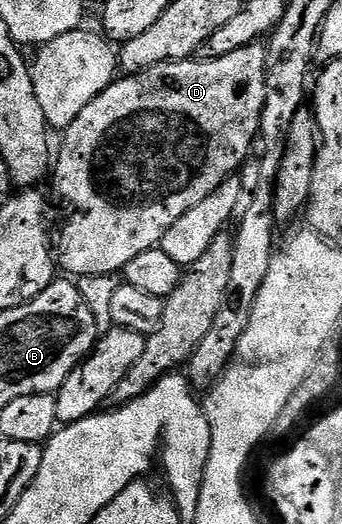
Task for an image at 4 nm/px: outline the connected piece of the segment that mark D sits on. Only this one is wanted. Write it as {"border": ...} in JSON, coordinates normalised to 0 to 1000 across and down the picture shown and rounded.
{"border":[[[754,80],[711,88],[711,95],[687,95],[675,103],[649,107],[611,107],[591,111],[556,111],[550,115],[500,115],[488,122],[442,126],[412,137],[357,143],[333,151],[330,158],[289,179],[249,204],[243,218],[208,233],[202,244],[187,246],[178,267],[178,284],[164,284],[161,311],[149,321],[149,344],[167,349],[167,366],[213,395],[213,406],[202,412],[202,422],[190,427],[190,437],[178,443],[178,489],[173,481],[173,504],[193,511],[199,525],[213,531],[234,531],[254,523],[342,523],[383,500],[383,492],[418,485],[430,477],[462,471],[477,454],[477,447],[558,393],[582,393],[605,370],[617,370],[649,347],[673,342],[731,303],[728,281],[746,275],[760,248],[760,225],[769,218],[769,202],[781,187],[775,170],[775,95],[778,86]]]}

